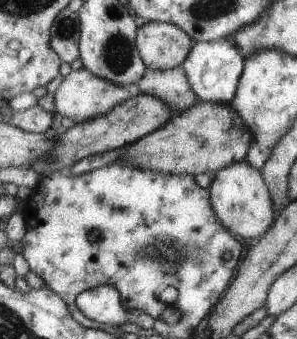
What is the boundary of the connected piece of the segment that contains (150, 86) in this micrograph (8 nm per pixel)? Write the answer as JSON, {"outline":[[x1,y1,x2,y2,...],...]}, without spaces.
{"outline":[[181,65,169,70,147,68,138,85,142,94,157,97,174,107,175,114,191,108,200,101]]}

